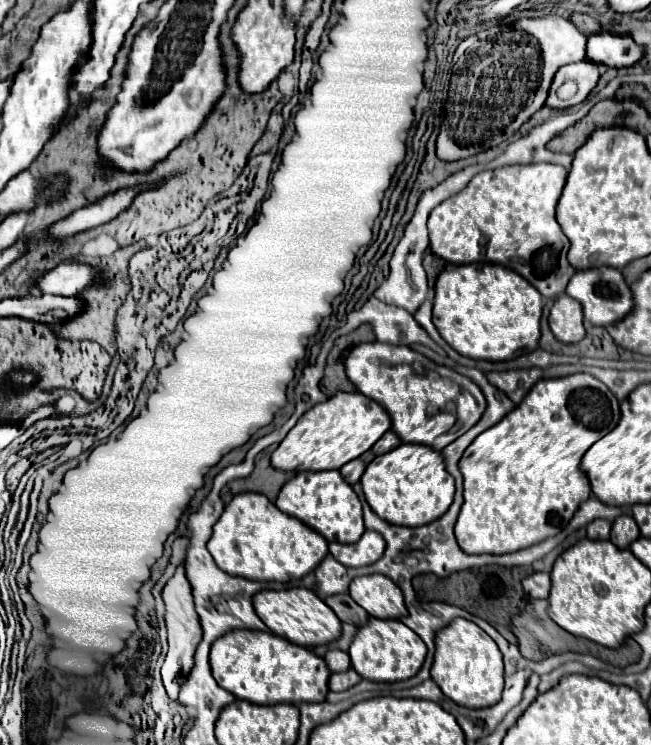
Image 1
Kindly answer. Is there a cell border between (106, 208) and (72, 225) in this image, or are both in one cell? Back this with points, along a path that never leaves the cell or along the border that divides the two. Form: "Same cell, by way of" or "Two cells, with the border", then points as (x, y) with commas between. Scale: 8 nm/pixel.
Same cell, by way of (90, 216)

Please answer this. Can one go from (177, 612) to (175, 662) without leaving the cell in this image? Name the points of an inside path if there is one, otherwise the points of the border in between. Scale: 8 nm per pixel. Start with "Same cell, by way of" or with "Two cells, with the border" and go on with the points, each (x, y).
Same cell, by way of (180, 637)

